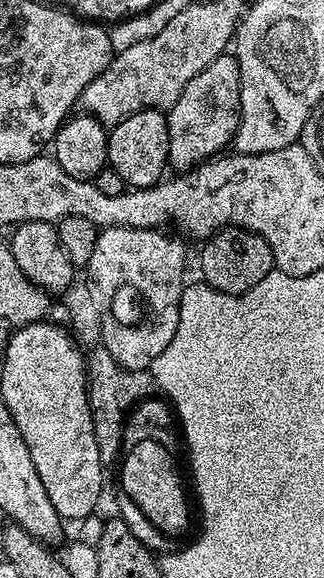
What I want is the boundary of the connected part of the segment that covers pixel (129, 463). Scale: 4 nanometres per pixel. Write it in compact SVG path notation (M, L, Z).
M140 442L126 448L120 460L120 488L142 511L142 516L154 528L162 532L182 532L190 524L190 504L186 501L186 488L177 472L175 453L160 442Z

